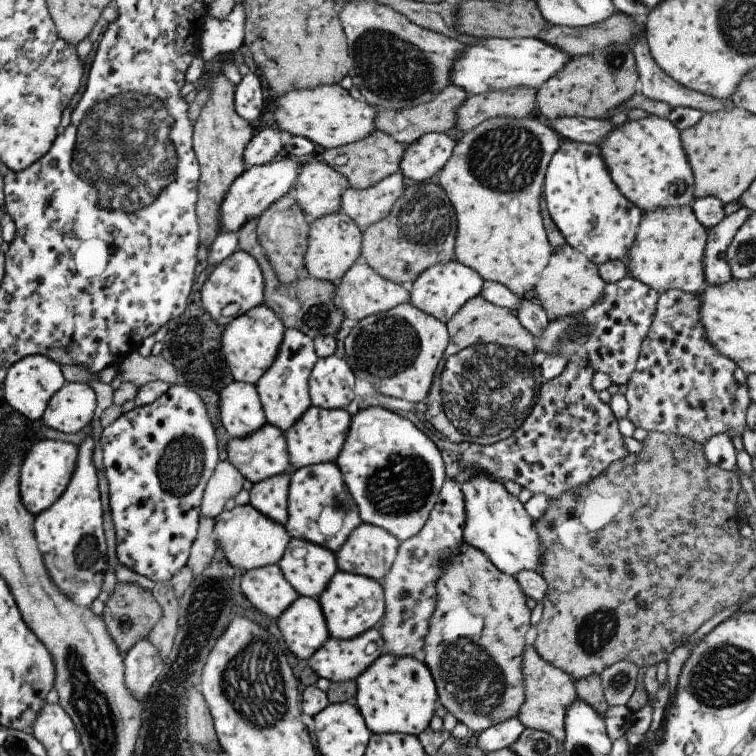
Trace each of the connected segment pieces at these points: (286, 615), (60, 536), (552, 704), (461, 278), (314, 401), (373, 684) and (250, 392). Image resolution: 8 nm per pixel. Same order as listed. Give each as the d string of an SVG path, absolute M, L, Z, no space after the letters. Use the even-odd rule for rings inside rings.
M297 595L276 618L276 625L295 658L308 658L327 640L329 633L316 599Z
M87 426L87 428L88 434L78 446L75 466L65 490L48 509L36 514L32 522L35 542L42 554L42 561L50 579L67 598L70 598L75 605L82 607L89 607L93 599L99 596L103 573L106 569L105 536L103 535L103 514L101 513L103 508L101 508L99 501L96 469L91 462L93 438L91 437L90 426Z
M526 644L522 654L521 672L523 677L524 701L516 717L528 729L549 733L559 744L564 737L563 715L571 702L577 700L574 681L562 670L545 662L534 649Z
M451 259L422 270L412 282L411 291L408 292L408 302L419 310L430 314L439 322L446 323L465 301L468 301L471 297L476 297L480 293L482 284L483 280L477 272L458 263L455 259Z
M337 356L315 361L308 378L310 404L322 409L344 409L353 400L353 374Z
M383 652L354 681L354 706L371 734L403 733L417 736L429 726L438 700L436 686L424 663L414 657L395 657Z
M231 381L219 394L219 414L230 437L254 433L266 423L256 388L249 383Z

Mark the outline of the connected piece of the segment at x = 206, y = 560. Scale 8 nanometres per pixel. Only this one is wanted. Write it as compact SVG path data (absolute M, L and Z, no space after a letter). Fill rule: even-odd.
M200 516L196 537L188 554L186 567L192 572L192 576L198 575L209 566L211 557L216 549L216 542L212 535L213 519Z

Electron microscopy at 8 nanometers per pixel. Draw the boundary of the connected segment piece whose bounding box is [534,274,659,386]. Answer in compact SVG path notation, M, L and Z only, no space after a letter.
M627 274L617 282L606 283L601 296L588 309L548 319L544 331L535 340L536 348L547 355L561 355L566 361L573 355L585 359L594 372L607 374L611 384L626 384L633 372L641 343L651 326L658 292Z

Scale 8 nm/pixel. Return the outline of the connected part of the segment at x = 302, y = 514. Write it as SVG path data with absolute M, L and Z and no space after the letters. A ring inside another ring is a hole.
M317 463L291 472L284 529L291 539L303 539L337 552L361 519L340 470L333 463Z

